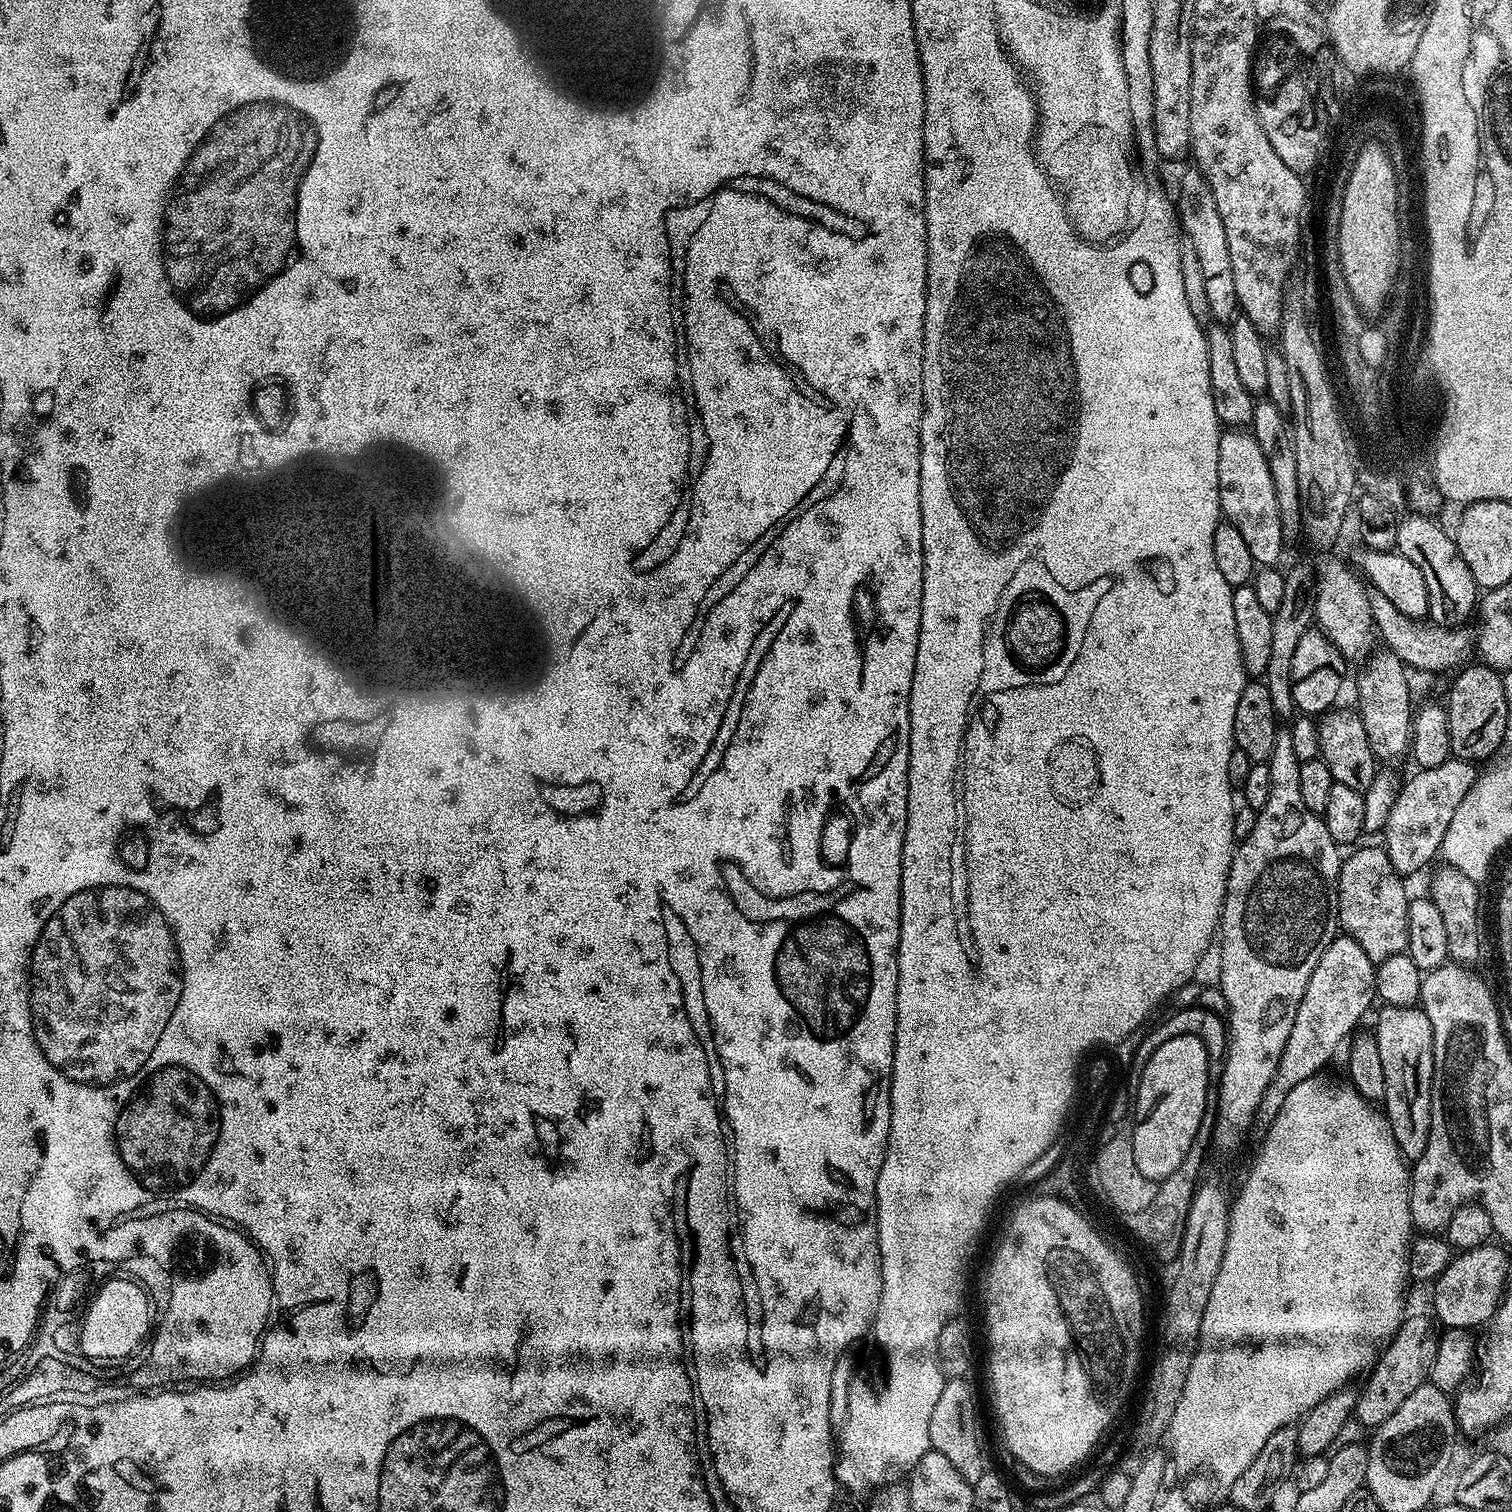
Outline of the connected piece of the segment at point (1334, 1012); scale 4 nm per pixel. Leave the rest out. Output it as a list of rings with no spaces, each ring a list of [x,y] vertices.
[[[1343,934],[1337,935],[1323,952],[1307,983],[1306,994],[1299,1003],[1298,1014],[1295,1015],[1294,1025],[1291,1026],[1279,1060],[1279,1070],[1259,1103],[1257,1115],[1260,1120],[1272,1121],[1286,1102],[1286,1094],[1294,1086],[1320,1074],[1319,1071],[1333,1058],[1372,1000],[1375,1001],[1375,988],[1375,964],[1366,957],[1366,952],[1358,942]]]

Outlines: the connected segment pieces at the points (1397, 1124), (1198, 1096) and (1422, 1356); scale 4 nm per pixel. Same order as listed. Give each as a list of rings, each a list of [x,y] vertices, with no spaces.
[[[1381,1007],[1376,1020],[1374,1039],[1382,1058],[1382,1074],[1386,1090],[1382,1108],[1388,1111],[1386,1121],[1392,1137],[1405,1161],[1415,1162],[1426,1150],[1432,1121],[1432,1079],[1434,1078],[1434,1042],[1430,1018],[1423,1008]]]
[[[1182,1034],[1172,1036],[1154,1051],[1142,1071],[1141,1084],[1134,1091],[1134,1107],[1142,1114],[1142,1119],[1135,1125],[1132,1134],[1134,1162],[1145,1179],[1157,1182],[1164,1181],[1168,1175],[1174,1174],[1182,1165],[1187,1151],[1198,1128],[1202,1123],[1203,1112],[1206,1110],[1206,1094],[1208,1078],[1208,1051],[1196,1036]]]
[[[1409,1315],[1401,1323],[1397,1332],[1383,1345],[1378,1359],[1367,1373],[1368,1381],[1364,1389],[1359,1389],[1356,1397],[1355,1423],[1365,1424],[1368,1430],[1375,1430],[1379,1424],[1386,1422],[1418,1386],[1422,1386],[1429,1379],[1436,1353],[1437,1329],[1432,1329],[1433,1321],[1424,1316]]]

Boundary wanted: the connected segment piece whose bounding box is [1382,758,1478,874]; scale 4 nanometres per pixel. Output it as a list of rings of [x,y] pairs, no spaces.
[[[1449,758],[1442,762],[1442,766],[1413,771],[1413,776],[1401,783],[1394,810],[1390,810],[1388,825],[1382,833],[1388,857],[1397,872],[1416,872],[1426,867],[1432,859],[1437,859],[1446,826],[1450,826],[1450,818],[1454,818],[1454,810],[1458,810],[1462,798],[1466,798],[1477,780],[1476,768],[1477,765],[1471,760]]]

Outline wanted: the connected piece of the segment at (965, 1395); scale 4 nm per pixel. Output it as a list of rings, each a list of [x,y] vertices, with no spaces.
[[[948,1378],[944,1381],[942,1394],[938,1394],[938,1402],[934,1405],[934,1414],[930,1414],[930,1442],[931,1451],[942,1454],[966,1478],[969,1484],[978,1482],[986,1470],[984,1464],[984,1432],[980,1429],[980,1416],[976,1413],[976,1392],[968,1385],[969,1381],[964,1378]]]

